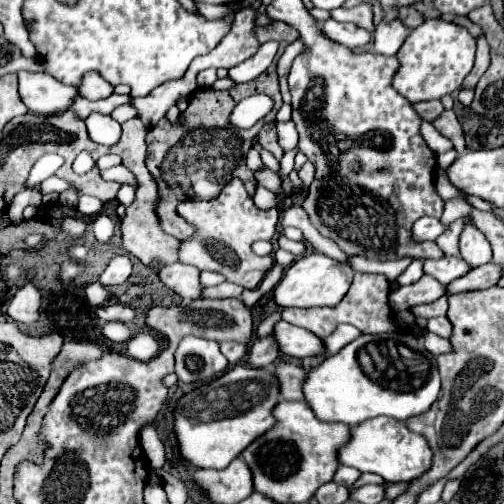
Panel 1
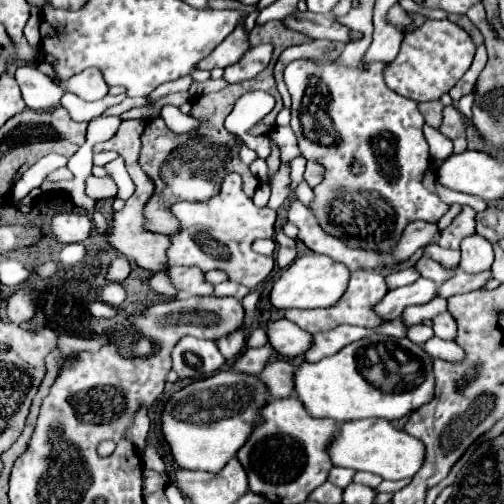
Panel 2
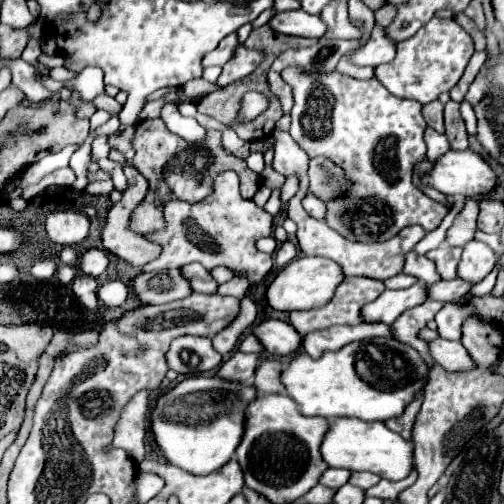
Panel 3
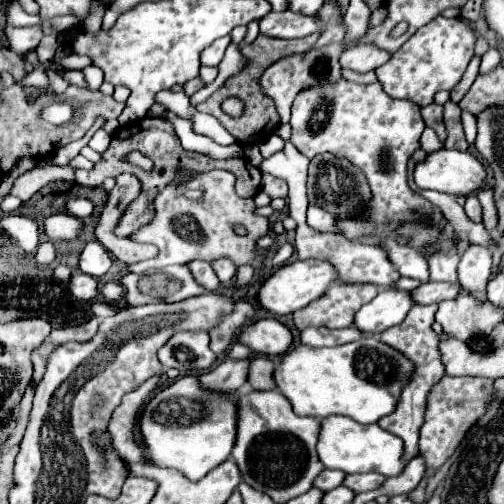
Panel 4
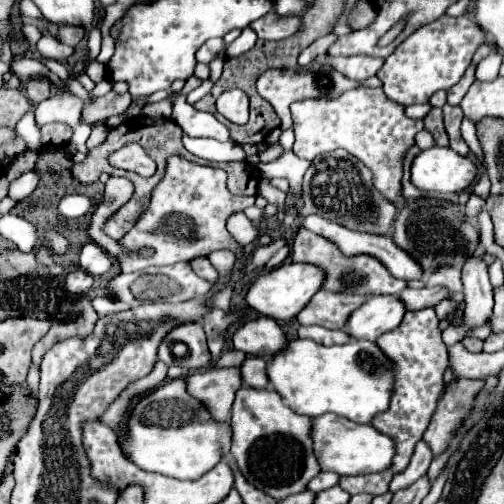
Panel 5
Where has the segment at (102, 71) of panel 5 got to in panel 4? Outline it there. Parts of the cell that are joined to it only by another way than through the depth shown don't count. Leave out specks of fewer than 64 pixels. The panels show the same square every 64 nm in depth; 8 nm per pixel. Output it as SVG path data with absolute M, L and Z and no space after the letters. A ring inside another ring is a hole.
M86 66L84 70L84 76L86 76L86 80L88 80L88 86L90 86L90 90L98 90L98 86L102 84L102 80L104 80L104 72L98 68L98 66Z

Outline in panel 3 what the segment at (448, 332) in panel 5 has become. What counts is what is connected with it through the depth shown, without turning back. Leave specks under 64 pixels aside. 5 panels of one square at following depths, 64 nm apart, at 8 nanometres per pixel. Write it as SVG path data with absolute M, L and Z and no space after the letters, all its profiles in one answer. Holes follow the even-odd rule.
M470 240L462 252L462 260L458 264L458 276L462 280L468 280L470 284L480 284L486 278L486 274L492 272L494 264L496 254L486 244Z

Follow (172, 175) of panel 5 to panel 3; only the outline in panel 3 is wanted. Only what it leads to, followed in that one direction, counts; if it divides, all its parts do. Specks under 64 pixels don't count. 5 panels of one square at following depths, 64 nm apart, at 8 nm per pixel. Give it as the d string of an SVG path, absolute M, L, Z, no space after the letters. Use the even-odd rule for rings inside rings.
M220 172L214 180L214 192L200 202L166 200L162 204L164 228L144 234L162 246L162 254L144 266L144 270L182 268L192 262L200 262L206 268L228 266L236 274L246 274L250 282L260 282L272 268L272 256L256 250L256 240L272 234L272 216L258 208L252 200L244 200L238 190L236 172Z

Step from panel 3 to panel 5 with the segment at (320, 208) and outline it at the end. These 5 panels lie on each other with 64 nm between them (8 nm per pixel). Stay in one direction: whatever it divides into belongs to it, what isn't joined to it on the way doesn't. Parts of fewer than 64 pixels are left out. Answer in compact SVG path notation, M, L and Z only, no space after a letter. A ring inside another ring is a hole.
M308 216L308 220L302 222L304 228L308 228L310 232L318 234L318 236L326 236L326 240L332 240L332 244L336 244L340 248L340 252L344 252L344 256L358 256L358 254L366 254L366 256L376 256L376 260L380 260L380 264L388 266L388 272L392 272L394 278L400 278L400 280L420 280L422 278L422 270L420 266L404 252L400 250L392 238L388 236L376 236L376 234L362 234L362 232L354 232L354 230L348 230L336 222L330 222L330 220L324 220L320 216Z

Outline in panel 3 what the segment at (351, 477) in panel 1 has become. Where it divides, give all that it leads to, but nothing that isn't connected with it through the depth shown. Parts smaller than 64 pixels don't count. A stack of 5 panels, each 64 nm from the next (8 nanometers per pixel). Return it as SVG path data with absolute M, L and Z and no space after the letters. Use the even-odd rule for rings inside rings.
M328 468L322 476L320 476L320 484L322 486L328 486L332 490L340 488L344 482L348 482L350 478L350 472L348 470L336 470L336 468Z

